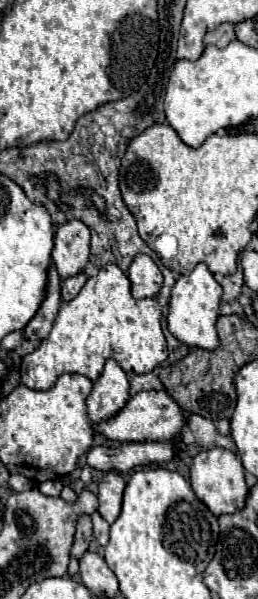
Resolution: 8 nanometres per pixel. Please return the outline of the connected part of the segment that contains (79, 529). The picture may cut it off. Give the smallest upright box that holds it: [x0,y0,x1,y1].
[72,514,92,558]

